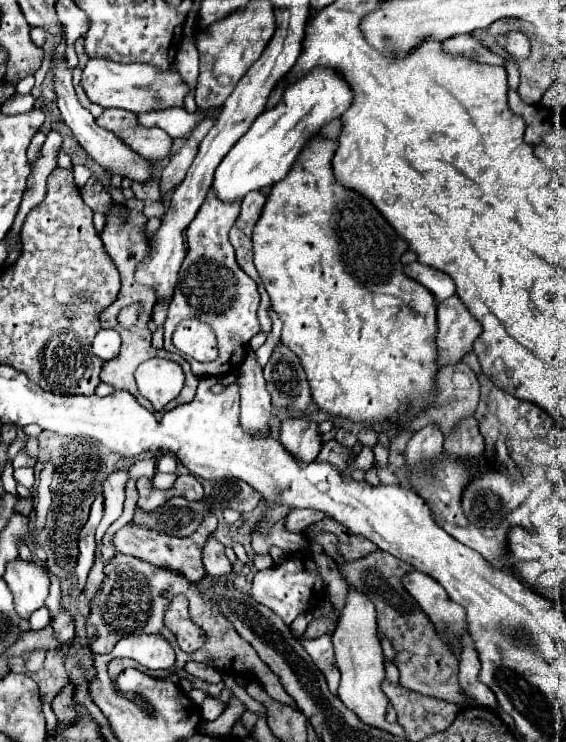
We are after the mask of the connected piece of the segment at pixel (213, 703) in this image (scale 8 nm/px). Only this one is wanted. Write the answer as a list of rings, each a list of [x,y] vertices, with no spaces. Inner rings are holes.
[[[208,696],[208,698],[202,702],[202,706],[200,706],[202,718],[204,718],[204,720],[216,720],[216,718],[222,714],[224,706],[226,706],[226,704],[224,704],[220,698]]]

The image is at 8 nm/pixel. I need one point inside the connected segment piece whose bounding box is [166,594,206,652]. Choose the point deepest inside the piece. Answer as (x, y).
(190, 637)

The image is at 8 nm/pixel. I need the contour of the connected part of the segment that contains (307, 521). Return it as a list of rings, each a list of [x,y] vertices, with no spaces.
[[[294,509],[286,517],[285,528],[292,533],[301,532],[302,528],[307,528],[325,518],[325,514],[314,509]]]

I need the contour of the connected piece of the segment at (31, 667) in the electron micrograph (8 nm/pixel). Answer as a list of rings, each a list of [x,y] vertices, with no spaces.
[[[34,650],[34,652],[26,652],[24,654],[24,660],[26,660],[26,668],[28,672],[38,672],[44,664],[44,656],[46,652],[44,650]]]

